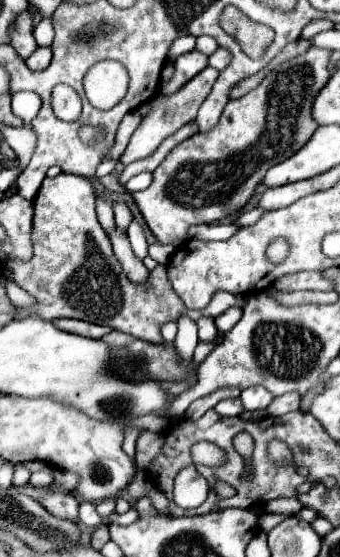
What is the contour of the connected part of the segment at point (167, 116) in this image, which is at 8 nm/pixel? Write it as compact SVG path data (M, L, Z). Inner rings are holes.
M204 68L200 74L196 74L188 84L184 84L176 94L170 94L170 96L162 96L158 94L154 100L152 100L152 112L140 122L140 126L136 128L136 132L132 134L130 138L130 144L124 152L124 156L120 158L122 164L130 164L134 160L140 160L140 158L146 158L150 156L164 138L168 138L170 134L174 134L180 126L184 126L186 122L190 120L196 120L196 114L198 114L198 108L202 106L202 102L206 100L206 96L210 94L214 82L218 78L218 70L214 68Z

